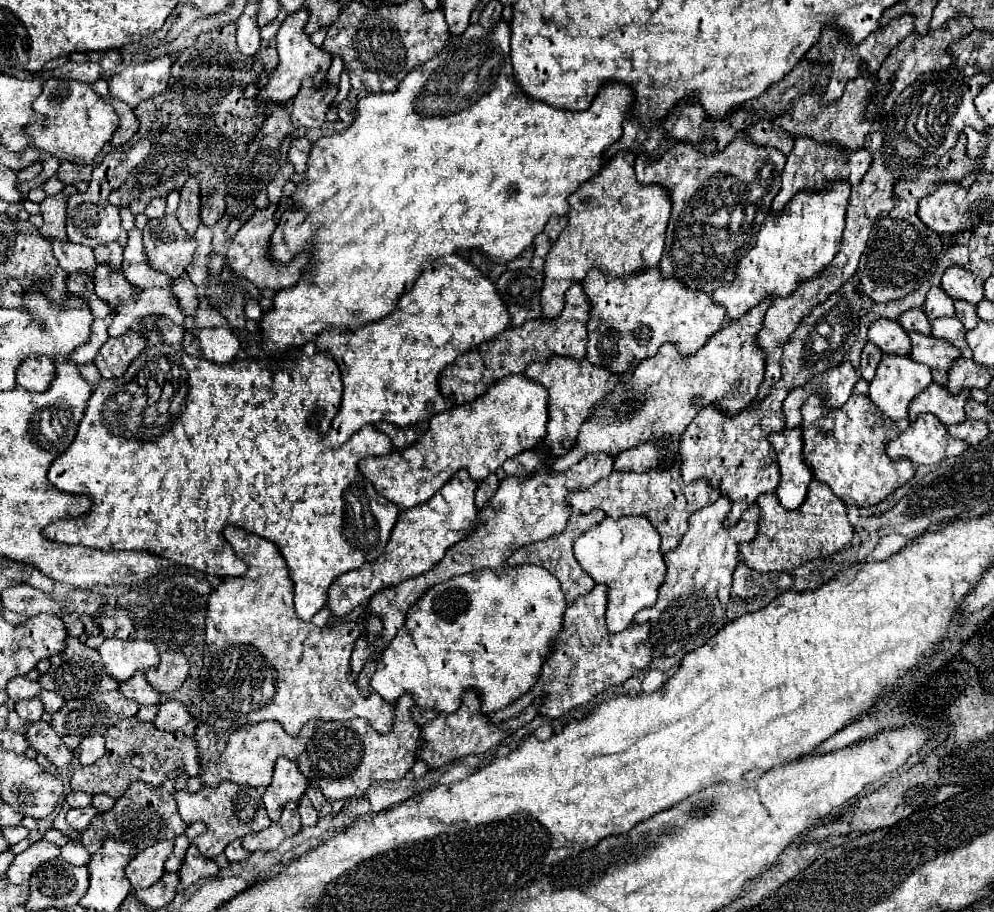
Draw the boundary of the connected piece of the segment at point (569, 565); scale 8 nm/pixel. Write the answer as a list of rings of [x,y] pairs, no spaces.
[[[591,511],[589,515],[575,515],[575,513],[573,513],[571,519],[569,519],[569,523],[567,523],[567,527],[565,527],[565,531],[563,531],[561,535],[555,535],[555,537],[549,537],[549,539],[545,539],[545,541],[537,541],[537,543],[529,543],[529,545],[525,545],[525,547],[519,547],[519,549],[509,557],[507,565],[519,567],[519,565],[531,563],[531,565],[541,565],[543,569],[551,571],[551,573],[559,579],[559,583],[561,583],[561,591],[565,593],[567,605],[571,605],[579,595],[587,595],[587,593],[595,587],[593,579],[589,579],[589,575],[585,575],[585,571],[581,571],[579,563],[575,561],[573,541],[575,541],[581,533],[585,533],[589,527],[601,523],[603,519],[605,519],[605,513],[603,513],[603,511]]]

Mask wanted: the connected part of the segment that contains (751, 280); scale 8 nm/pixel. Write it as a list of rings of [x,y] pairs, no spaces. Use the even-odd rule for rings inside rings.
[[[829,187],[821,195],[797,195],[777,219],[767,215],[757,245],[737,265],[737,279],[713,293],[713,301],[721,305],[729,319],[739,319],[765,299],[787,297],[803,281],[817,277],[839,251],[845,227],[845,211],[851,187]]]

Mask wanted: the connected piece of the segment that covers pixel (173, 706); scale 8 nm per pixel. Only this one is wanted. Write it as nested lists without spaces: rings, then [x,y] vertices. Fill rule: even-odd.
[[[165,701],[159,705],[159,713],[153,721],[153,725],[161,731],[179,731],[187,737],[193,737],[193,731],[197,727],[197,721],[187,713],[185,705],[179,701]]]

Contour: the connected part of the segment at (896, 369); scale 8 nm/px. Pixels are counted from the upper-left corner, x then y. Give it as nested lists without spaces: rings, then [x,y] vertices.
[[[885,355],[877,367],[877,373],[873,381],[869,383],[869,399],[883,411],[887,413],[893,421],[903,421],[907,419],[907,407],[913,401],[915,395],[919,395],[929,383],[931,383],[931,371],[923,363],[913,361],[911,357],[901,357],[901,355]]]

